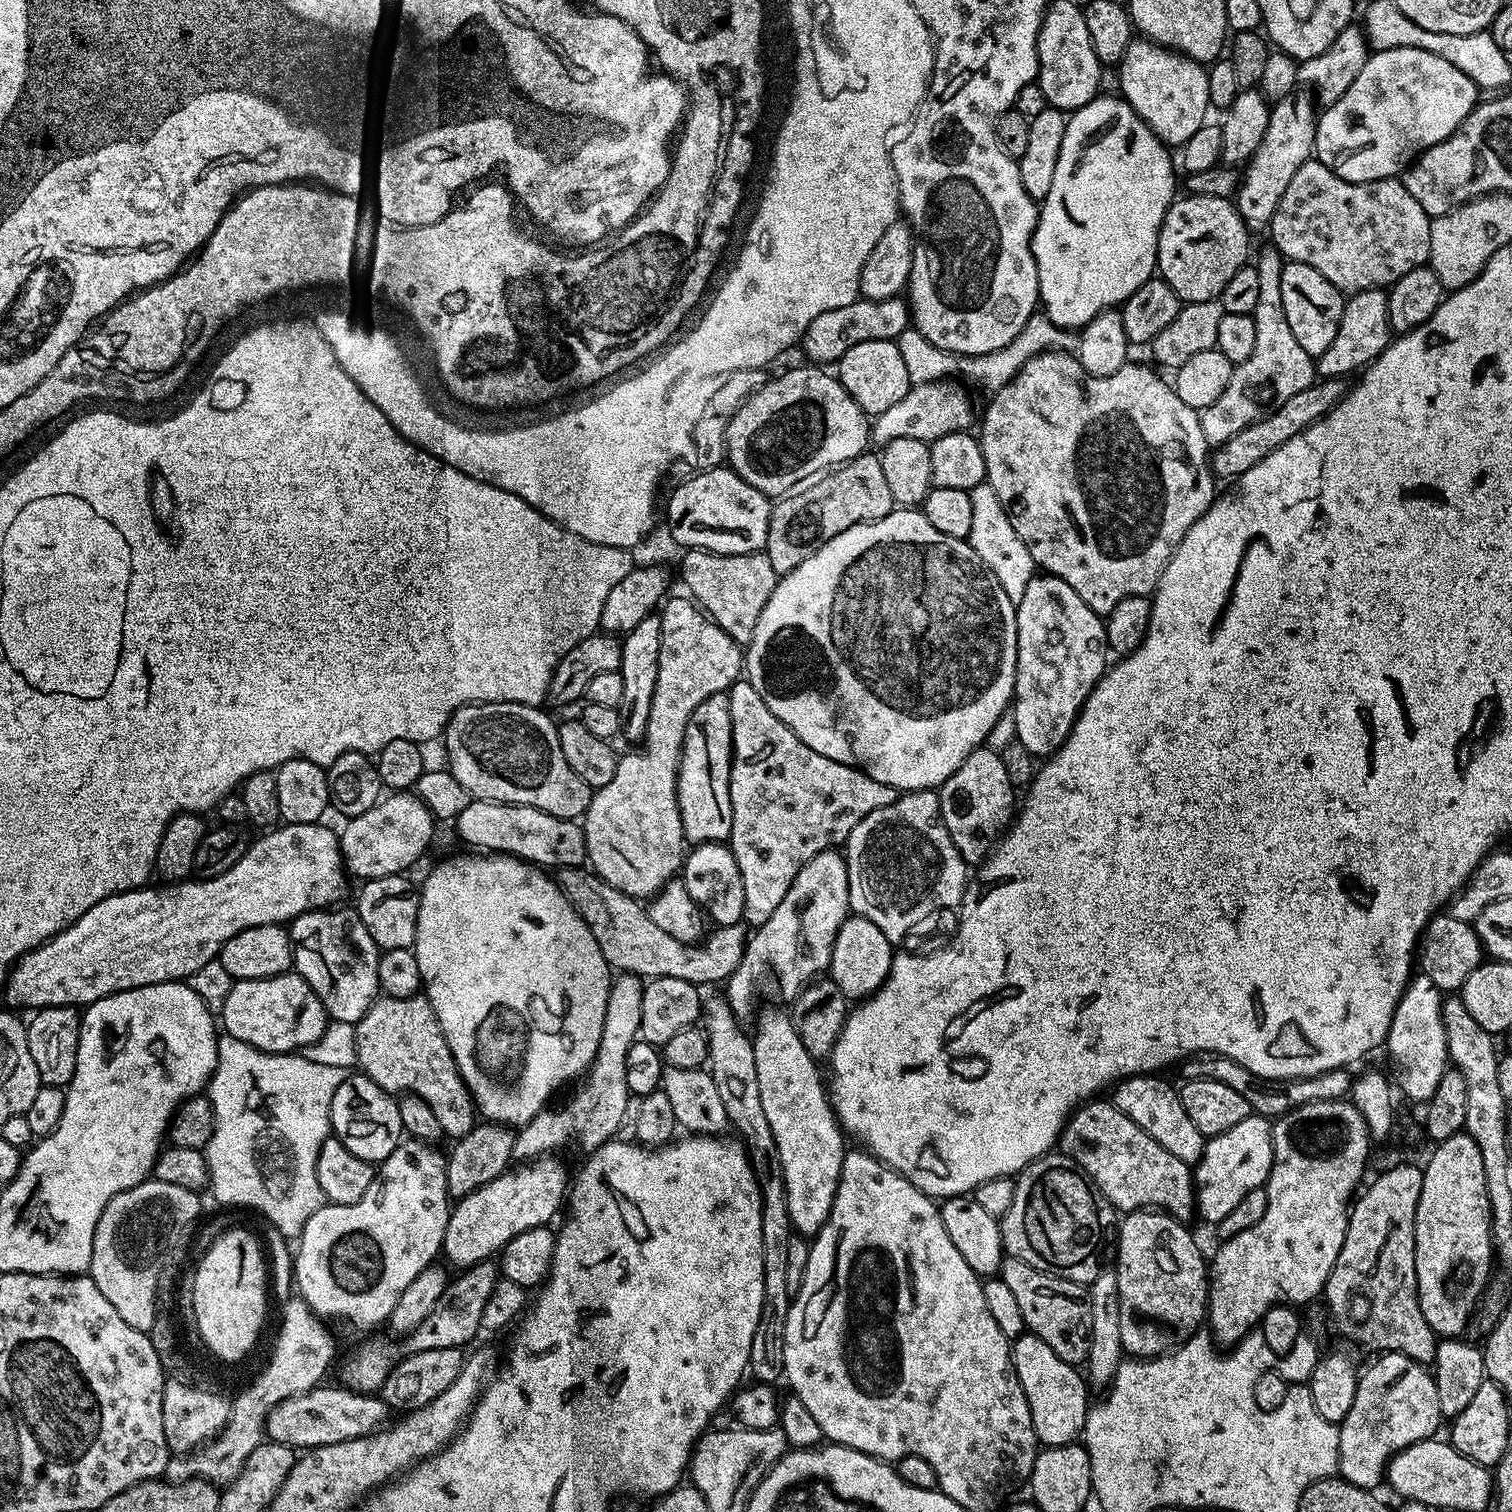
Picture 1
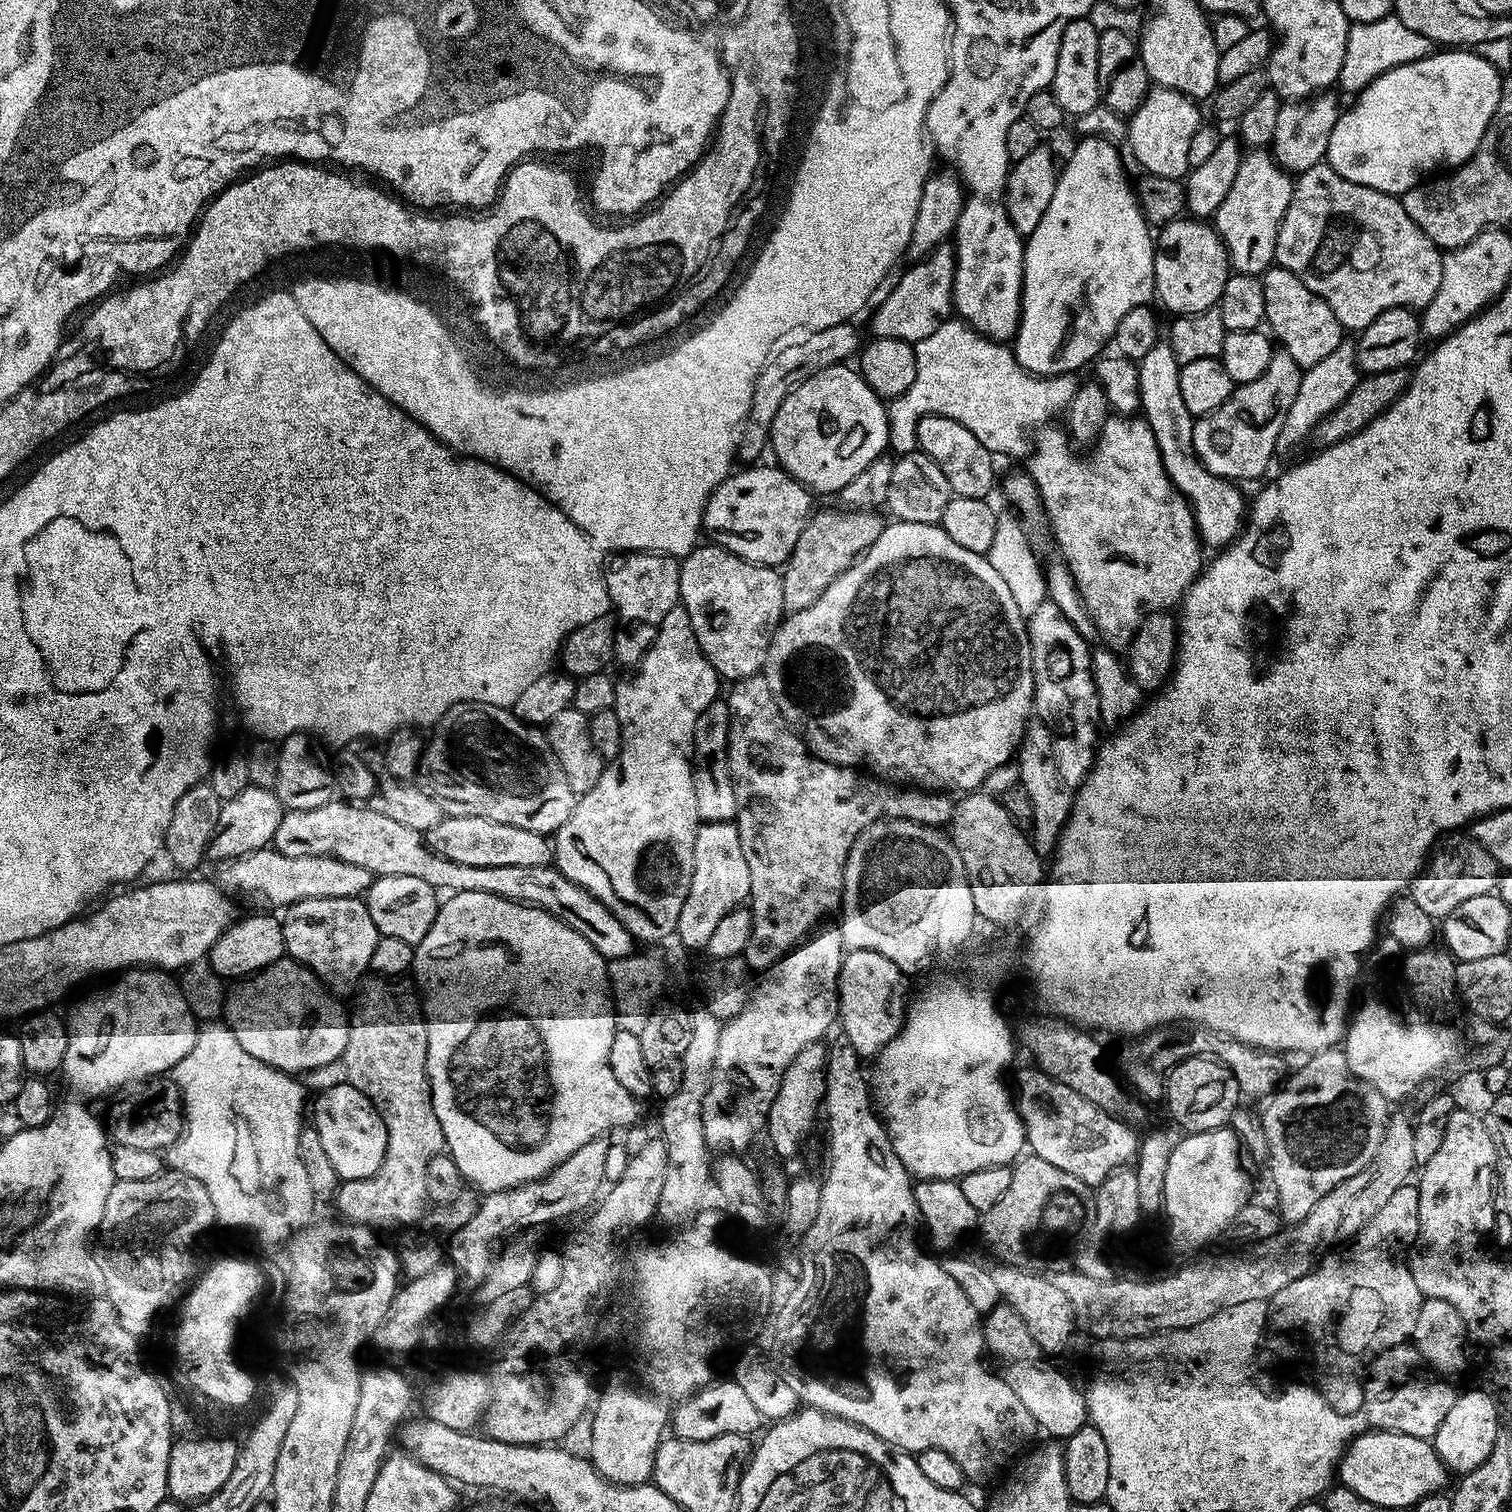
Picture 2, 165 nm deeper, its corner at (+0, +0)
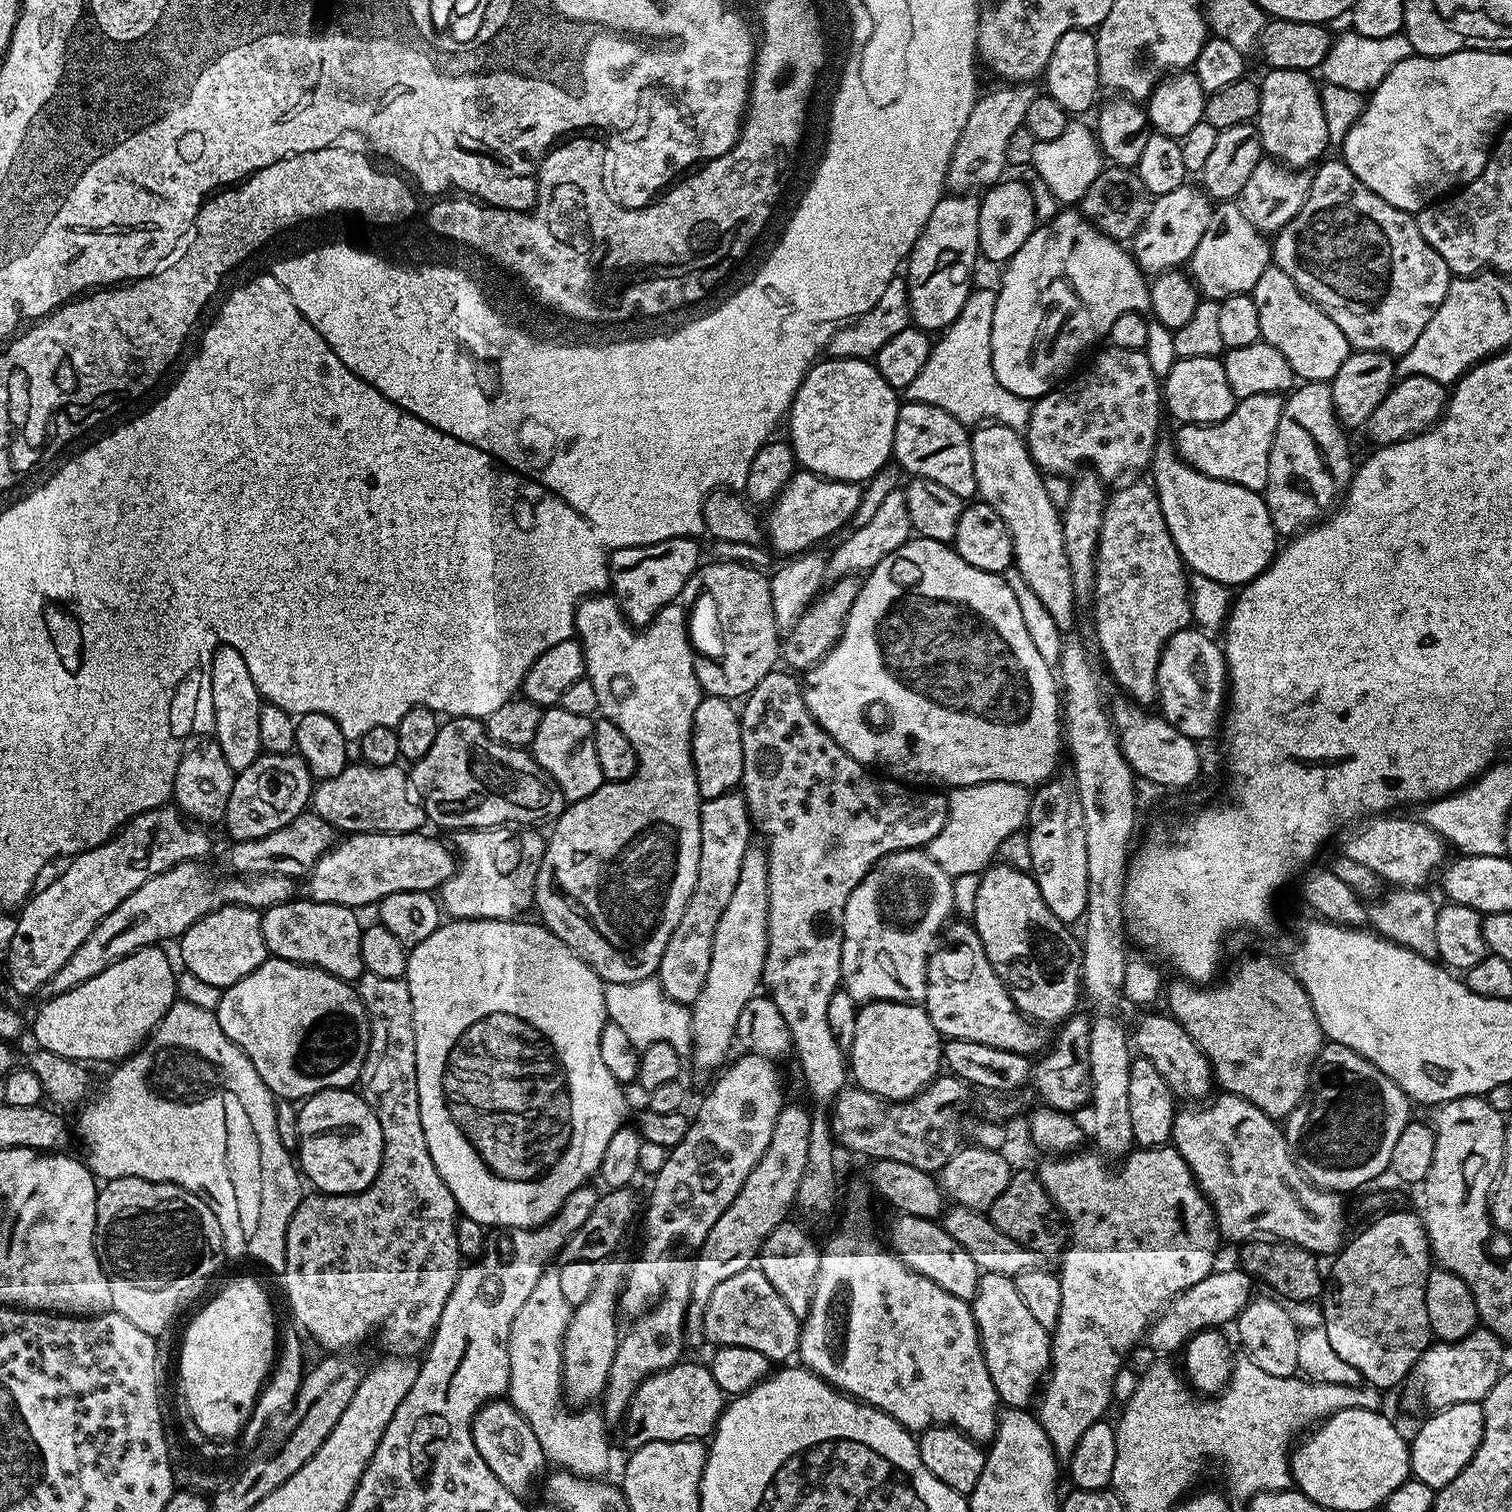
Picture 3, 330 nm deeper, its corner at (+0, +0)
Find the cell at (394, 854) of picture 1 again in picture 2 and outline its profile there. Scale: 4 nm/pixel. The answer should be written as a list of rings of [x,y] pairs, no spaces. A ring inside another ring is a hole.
[[[269,846],[254,854],[246,854],[237,860],[226,860],[219,865],[214,875],[215,883],[222,891],[233,898],[245,900],[248,904],[257,904],[260,910],[283,910],[289,904],[297,904],[310,898],[357,898],[367,893],[374,879],[370,870],[342,862],[329,856],[307,856],[306,858],[286,858],[286,854],[277,852]]]

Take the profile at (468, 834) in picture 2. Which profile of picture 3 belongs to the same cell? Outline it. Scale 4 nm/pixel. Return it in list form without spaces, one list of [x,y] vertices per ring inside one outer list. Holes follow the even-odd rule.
[[[427,831],[399,832],[357,832],[348,834],[339,842],[332,845],[306,877],[308,883],[307,895],[318,902],[331,904],[345,904],[353,910],[361,910],[367,904],[379,905],[382,898],[390,894],[403,892],[430,892],[435,893],[440,885],[445,884],[456,872],[458,857],[451,847],[448,848],[440,840],[427,836]]]

